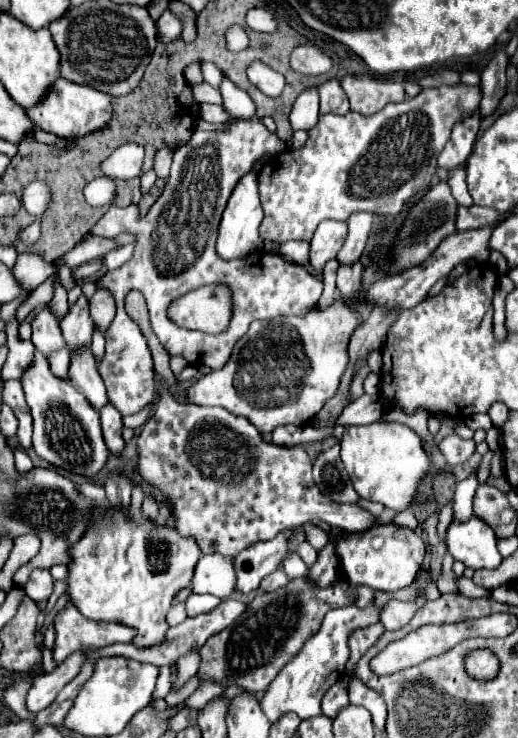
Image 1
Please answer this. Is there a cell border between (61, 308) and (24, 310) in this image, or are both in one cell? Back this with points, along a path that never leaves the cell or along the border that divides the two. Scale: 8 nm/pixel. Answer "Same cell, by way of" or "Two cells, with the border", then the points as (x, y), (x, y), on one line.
Two cells, with the border (51, 304), (51, 300), (54, 298), (53, 276)

